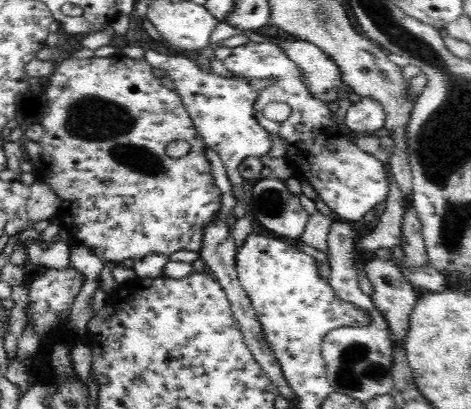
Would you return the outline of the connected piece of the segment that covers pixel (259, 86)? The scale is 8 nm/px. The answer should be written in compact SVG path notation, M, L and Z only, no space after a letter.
M148 50L145 59L154 70L174 81L175 91L181 96L205 146L216 151L224 161L224 168L228 171L228 177L232 183L232 195L235 200L242 199L244 177L238 171L240 164L248 156L268 155L272 144L270 133L262 128L255 118L253 104L259 92L273 84L275 79L248 81L244 77L222 78L222 76L217 76L212 69L202 69L196 60L184 58L184 56L166 56L154 50Z

